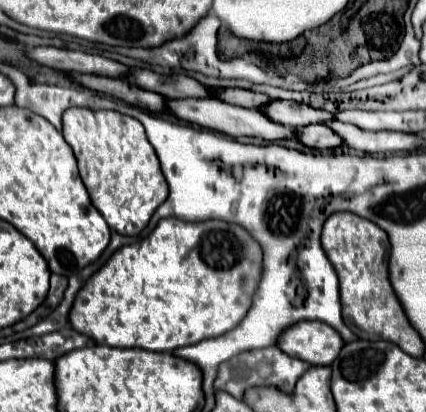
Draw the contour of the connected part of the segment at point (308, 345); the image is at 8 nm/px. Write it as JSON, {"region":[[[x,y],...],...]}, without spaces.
{"region":[[[301,320],[283,330],[275,346],[281,352],[313,366],[329,366],[343,348],[343,340],[331,326],[323,322]]]}

